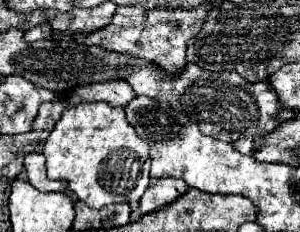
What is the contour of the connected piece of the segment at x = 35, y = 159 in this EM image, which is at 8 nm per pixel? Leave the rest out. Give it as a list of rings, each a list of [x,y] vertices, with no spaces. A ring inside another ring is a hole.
[[[33,152],[29,156],[25,156],[25,172],[27,172],[27,180],[41,192],[65,192],[63,182],[55,182],[49,180],[45,174],[45,156],[39,152]]]

